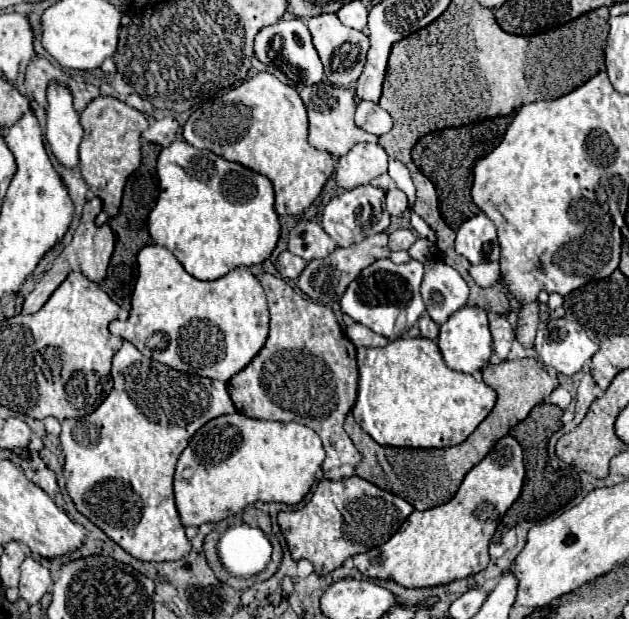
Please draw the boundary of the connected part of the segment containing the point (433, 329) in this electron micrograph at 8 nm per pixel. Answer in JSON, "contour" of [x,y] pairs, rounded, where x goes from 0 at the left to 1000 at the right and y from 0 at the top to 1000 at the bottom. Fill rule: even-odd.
{"contour":[[[676,504],[669,514],[666,514],[666,530],[669,530],[669,543],[672,546],[682,546],[682,549],[695,549],[695,540],[698,540],[698,527],[682,514],[682,507]]]}

